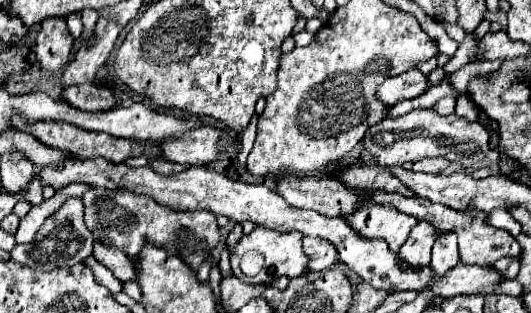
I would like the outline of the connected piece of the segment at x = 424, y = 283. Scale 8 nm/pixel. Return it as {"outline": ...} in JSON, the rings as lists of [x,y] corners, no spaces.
{"outline":[[[92,158],[92,160],[66,160],[60,166],[42,166],[38,172],[40,186],[52,186],[54,190],[66,188],[68,184],[82,182],[94,188],[106,188],[106,190],[116,190],[116,188],[126,188],[134,194],[144,194],[150,196],[154,202],[168,206],[172,210],[210,210],[212,214],[226,214],[234,222],[254,222],[256,226],[270,226],[276,230],[298,230],[302,236],[314,236],[314,238],[324,238],[340,254],[340,260],[348,264],[358,276],[362,276],[366,282],[370,282],[374,288],[382,288],[386,292],[390,290],[426,290],[432,288],[440,296],[458,296],[458,294],[488,294],[492,288],[502,284],[502,276],[498,270],[492,266],[468,266],[468,264],[458,264],[452,268],[446,276],[434,280],[430,274],[430,268],[420,268],[420,270],[400,270],[398,264],[398,254],[394,254],[386,242],[382,240],[368,240],[362,238],[356,230],[352,230],[342,218],[326,218],[314,210],[304,210],[304,208],[294,208],[290,206],[282,196],[278,196],[274,190],[266,188],[264,184],[244,184],[240,180],[226,178],[224,174],[214,172],[212,168],[204,166],[190,166],[180,174],[156,174],[150,166],[144,168],[128,168],[126,164],[112,164],[104,158]]]}

